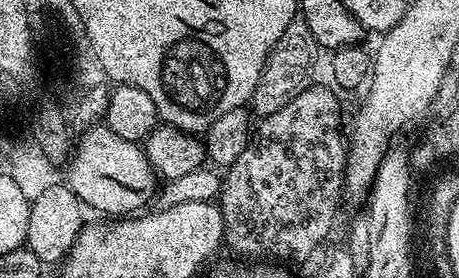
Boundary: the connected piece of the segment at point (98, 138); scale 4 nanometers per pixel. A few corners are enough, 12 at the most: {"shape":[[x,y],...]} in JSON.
{"shape":[[108,126],[79,136],[65,183],[121,218],[157,196],[138,143]]}

